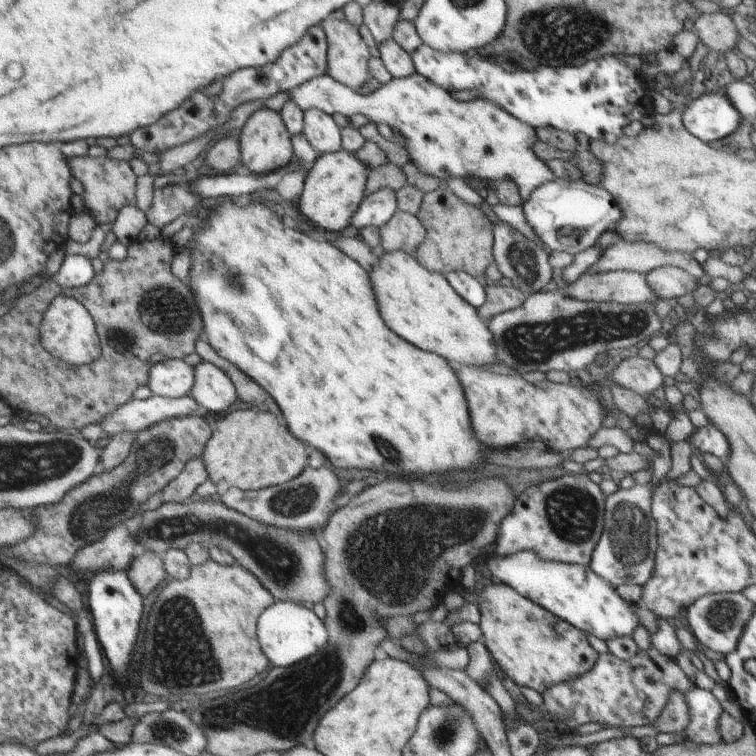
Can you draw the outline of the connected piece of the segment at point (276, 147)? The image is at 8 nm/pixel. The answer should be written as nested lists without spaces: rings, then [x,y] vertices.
[[[270,108],[253,112],[240,129],[239,145],[241,146],[242,170],[245,172],[269,173],[281,169],[293,160],[292,136],[281,114]]]

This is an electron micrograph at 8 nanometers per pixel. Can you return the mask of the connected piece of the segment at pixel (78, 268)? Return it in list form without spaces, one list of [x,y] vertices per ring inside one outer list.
[[[69,255],[64,257],[58,274],[52,280],[63,288],[71,289],[89,285],[96,275],[88,257]]]

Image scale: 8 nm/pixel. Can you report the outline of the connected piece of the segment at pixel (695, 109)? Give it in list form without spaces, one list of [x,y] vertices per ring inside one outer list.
[[[724,89],[719,94],[702,94],[696,101],[689,99],[683,108],[686,130],[705,143],[728,136],[742,122],[741,114],[728,100]]]

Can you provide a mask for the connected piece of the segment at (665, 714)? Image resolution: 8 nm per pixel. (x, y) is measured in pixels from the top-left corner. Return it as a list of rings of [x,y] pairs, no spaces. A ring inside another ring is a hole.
[[[672,692],[668,704],[654,720],[654,727],[660,733],[681,733],[691,722],[690,707],[680,692]]]

